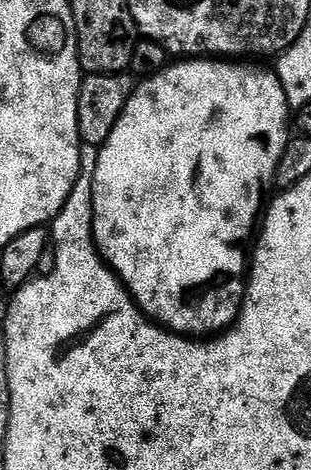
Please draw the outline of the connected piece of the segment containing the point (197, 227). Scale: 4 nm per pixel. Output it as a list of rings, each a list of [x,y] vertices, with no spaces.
[[[185,57],[180,61],[170,62],[162,71],[156,71],[155,74],[142,78],[134,86],[133,96],[127,101],[107,141],[102,143],[96,152],[97,164],[93,167],[93,183],[91,182],[93,246],[97,248],[97,254],[107,264],[109,270],[121,280],[122,287],[129,292],[130,299],[137,304],[141,314],[158,327],[175,335],[213,337],[232,327],[236,321],[241,311],[247,279],[247,251],[241,248],[241,242],[249,234],[252,236],[258,226],[259,216],[263,211],[261,190],[265,187],[265,179],[267,183],[267,172],[276,164],[291,138],[291,131],[287,126],[291,108],[285,101],[285,88],[272,70],[269,72],[261,67],[248,67],[245,63],[248,62],[218,61],[213,57]]]

